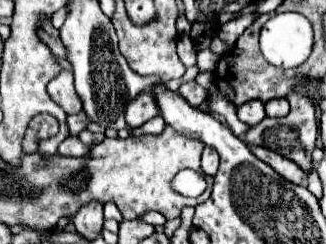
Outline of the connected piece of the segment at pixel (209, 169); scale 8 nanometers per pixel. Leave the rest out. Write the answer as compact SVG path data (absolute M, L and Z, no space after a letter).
M205 147L203 149L203 159L201 159L201 167L207 175L215 175L217 169L219 169L219 155L215 149L211 147Z

